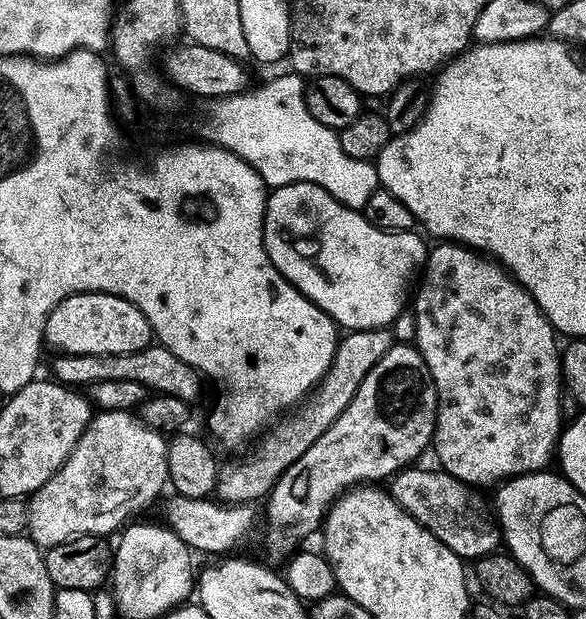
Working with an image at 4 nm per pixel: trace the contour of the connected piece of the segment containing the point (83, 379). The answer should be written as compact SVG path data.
M152 343L141 351L133 351L125 355L73 355L64 353L56 356L56 361L51 365L50 376L60 385L68 387L90 387L98 381L109 379L131 379L147 386L148 390L159 395L180 397L188 403L194 402L194 397L199 393L199 381L201 377L196 370L190 369L177 355L173 355L168 349L158 343Z

